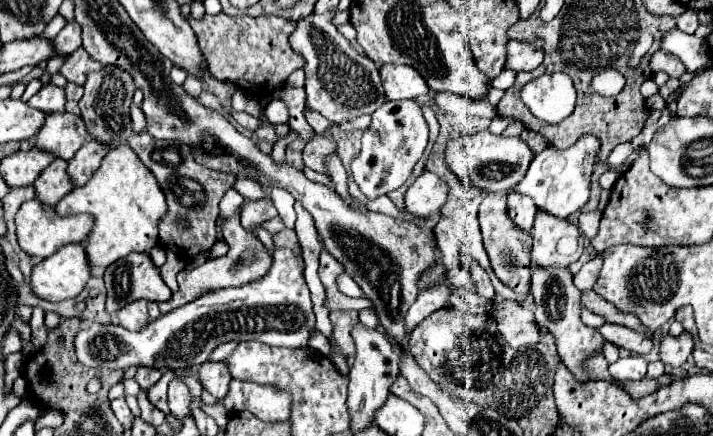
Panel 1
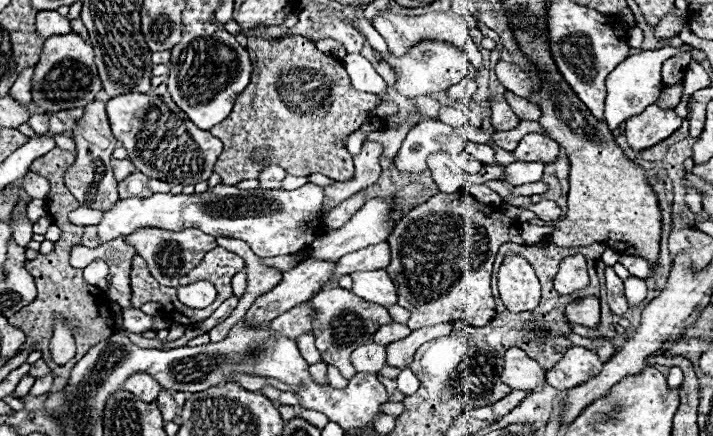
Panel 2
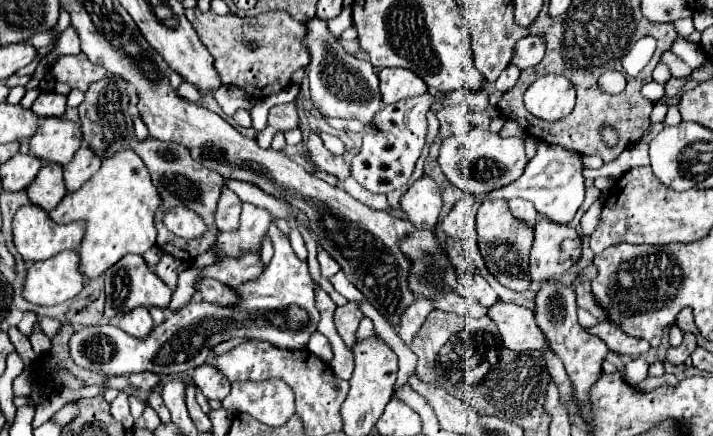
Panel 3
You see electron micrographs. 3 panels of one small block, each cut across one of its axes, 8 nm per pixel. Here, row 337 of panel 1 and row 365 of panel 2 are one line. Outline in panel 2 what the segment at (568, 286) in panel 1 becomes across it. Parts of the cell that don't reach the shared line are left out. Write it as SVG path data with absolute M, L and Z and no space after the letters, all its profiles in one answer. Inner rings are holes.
M572 346L562 356L560 362L556 362L550 370L546 370L546 384L566 390L574 388L586 378L592 378L600 372L602 360L594 350L588 350L584 346Z

